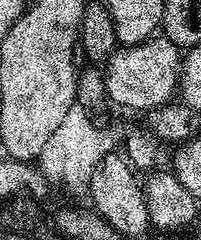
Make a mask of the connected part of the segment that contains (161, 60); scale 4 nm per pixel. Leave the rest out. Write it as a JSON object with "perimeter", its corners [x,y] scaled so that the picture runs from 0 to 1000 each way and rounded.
{"perimeter":[[[816,150],[587,200],[532,263],[542,296],[522,308],[522,375],[572,438],[627,442],[642,458],[736,467],[791,442],[836,442],[891,375],[905,254],[905,213]]]}

